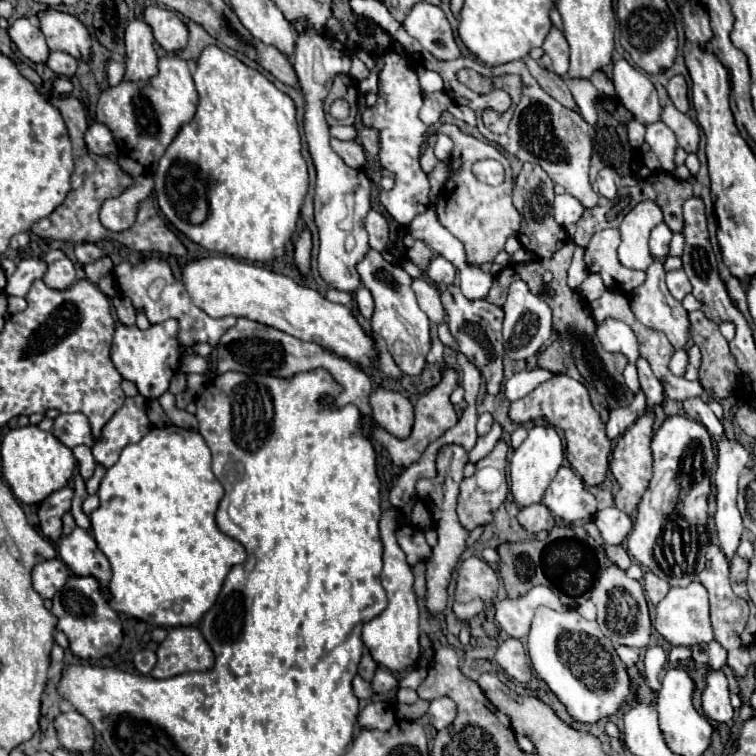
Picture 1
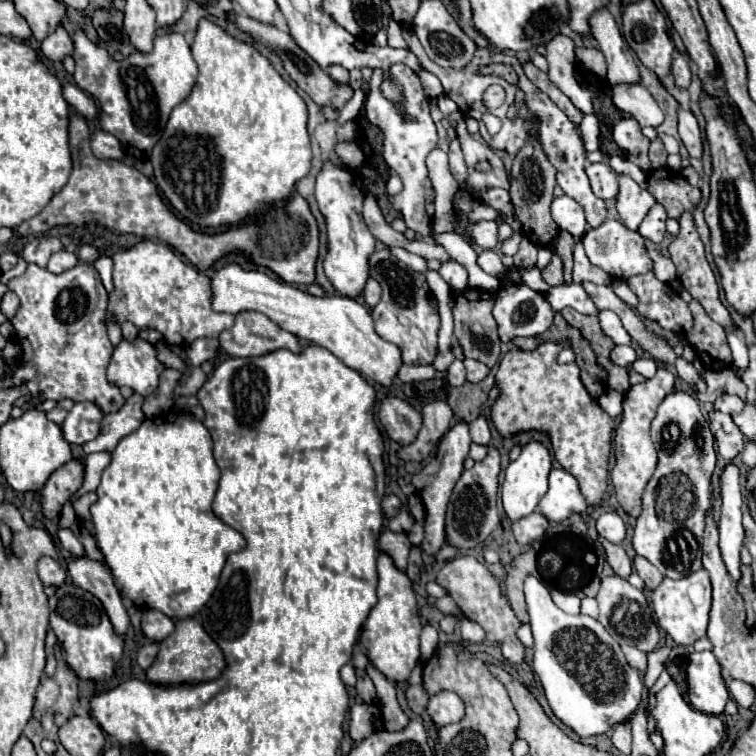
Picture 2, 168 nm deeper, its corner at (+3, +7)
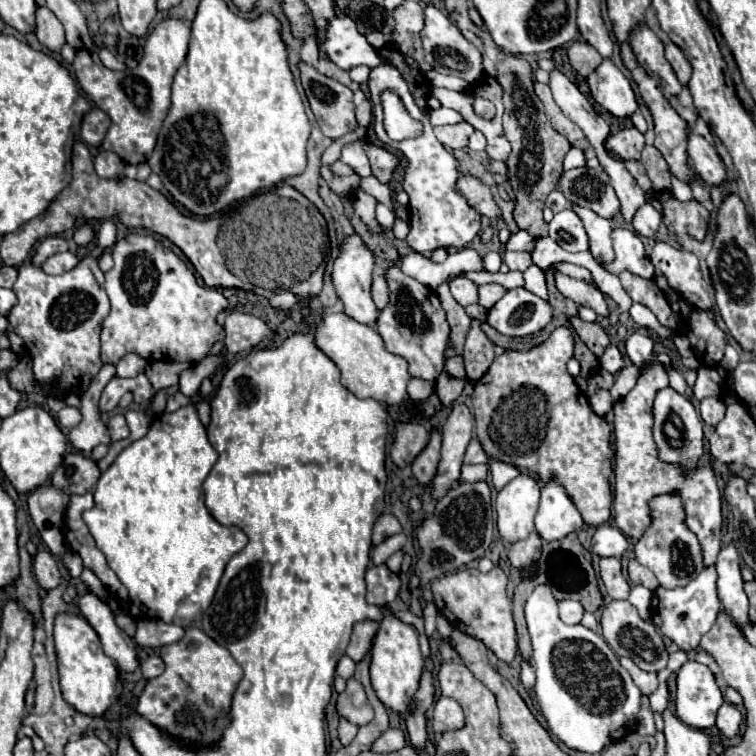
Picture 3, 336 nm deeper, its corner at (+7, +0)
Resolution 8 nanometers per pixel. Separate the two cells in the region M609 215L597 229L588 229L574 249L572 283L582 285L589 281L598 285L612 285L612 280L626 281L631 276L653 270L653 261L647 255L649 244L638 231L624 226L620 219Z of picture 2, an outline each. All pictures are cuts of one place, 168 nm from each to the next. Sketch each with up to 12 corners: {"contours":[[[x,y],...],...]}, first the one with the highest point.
{"contours":[[[609,215],[579,241],[612,279],[653,270],[649,244]],[[584,246],[574,249],[572,283],[612,285],[612,278],[587,258]]]}

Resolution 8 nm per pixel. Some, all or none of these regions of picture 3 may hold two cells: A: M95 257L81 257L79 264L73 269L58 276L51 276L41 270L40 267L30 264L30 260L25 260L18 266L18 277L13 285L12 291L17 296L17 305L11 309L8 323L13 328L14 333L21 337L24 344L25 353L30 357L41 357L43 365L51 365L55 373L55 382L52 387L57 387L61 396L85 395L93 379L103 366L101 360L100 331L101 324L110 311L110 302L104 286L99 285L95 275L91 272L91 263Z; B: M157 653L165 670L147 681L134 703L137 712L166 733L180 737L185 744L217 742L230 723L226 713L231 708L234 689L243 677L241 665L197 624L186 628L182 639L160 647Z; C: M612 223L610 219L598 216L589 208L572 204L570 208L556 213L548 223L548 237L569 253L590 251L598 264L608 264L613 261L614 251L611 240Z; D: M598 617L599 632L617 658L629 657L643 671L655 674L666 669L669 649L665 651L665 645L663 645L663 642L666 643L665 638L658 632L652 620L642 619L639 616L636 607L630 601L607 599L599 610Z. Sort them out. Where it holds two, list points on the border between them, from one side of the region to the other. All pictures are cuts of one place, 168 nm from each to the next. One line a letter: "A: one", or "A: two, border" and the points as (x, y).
A: one
B: one
C: two, border (571, 207), (579, 217), (586, 233), (588, 250)
D: one

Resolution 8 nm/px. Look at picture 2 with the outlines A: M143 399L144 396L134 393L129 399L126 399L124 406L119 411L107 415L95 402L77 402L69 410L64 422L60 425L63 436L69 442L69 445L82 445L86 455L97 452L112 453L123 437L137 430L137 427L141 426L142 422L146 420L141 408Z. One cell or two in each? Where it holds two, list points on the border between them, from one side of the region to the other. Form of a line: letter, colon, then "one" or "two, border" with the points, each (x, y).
A: two, border (105, 415), (100, 422), (97, 435), (82, 445)

